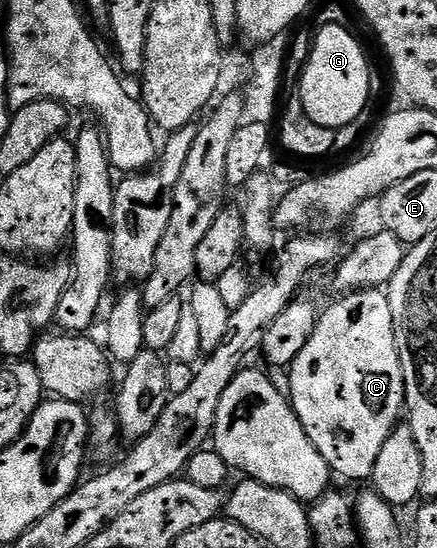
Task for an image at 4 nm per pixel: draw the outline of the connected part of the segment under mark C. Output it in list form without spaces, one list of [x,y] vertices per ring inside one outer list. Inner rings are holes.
[[[364,288],[362,290],[352,290],[338,298],[340,300],[333,301],[327,309],[324,307],[320,311],[319,319],[315,322],[315,329],[311,337],[305,342],[305,346],[301,346],[301,354],[297,354],[297,358],[290,366],[291,392],[289,388],[289,399],[291,408],[297,414],[305,434],[309,434],[309,442],[313,442],[313,446],[317,446],[321,458],[325,458],[325,462],[330,466],[332,473],[336,477],[344,476],[347,480],[364,480],[364,482],[367,482],[371,479],[371,471],[377,462],[377,454],[381,454],[381,446],[385,446],[385,438],[389,438],[389,434],[400,423],[401,417],[404,415],[407,402],[405,378],[401,370],[401,358],[397,354],[397,338],[393,330],[393,310],[389,306],[386,291],[378,288]]]

